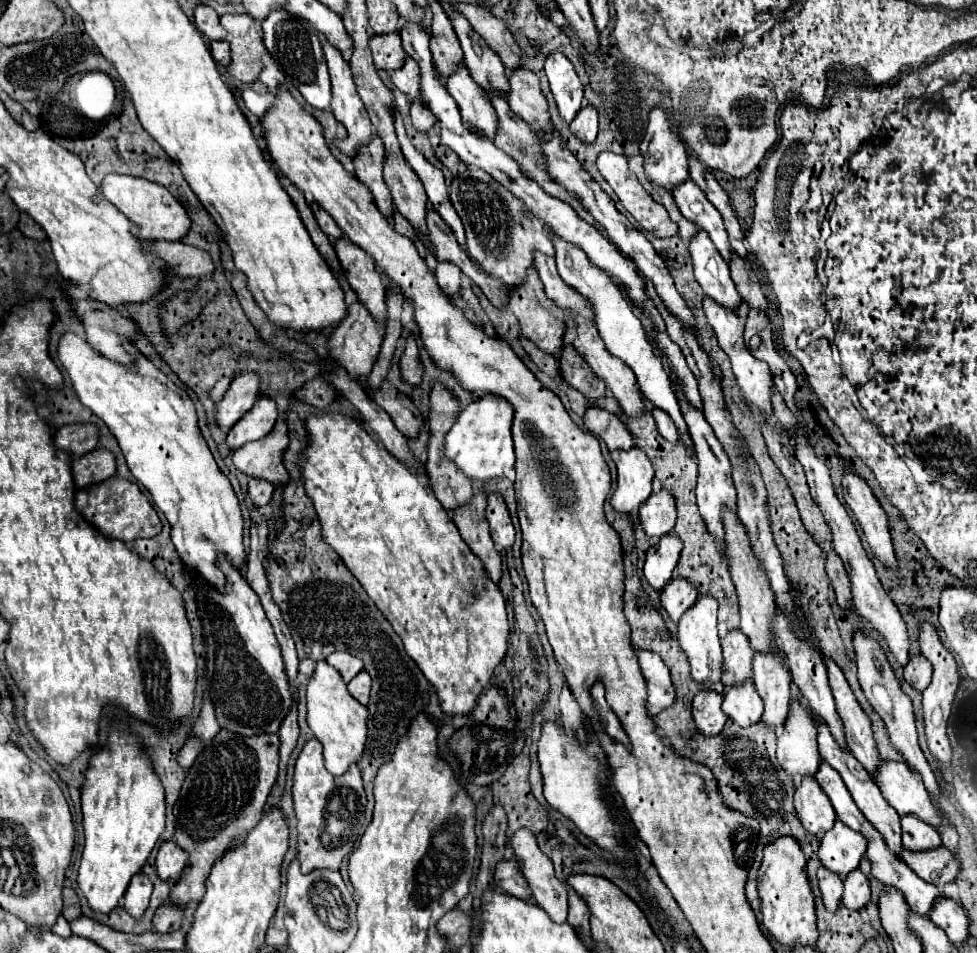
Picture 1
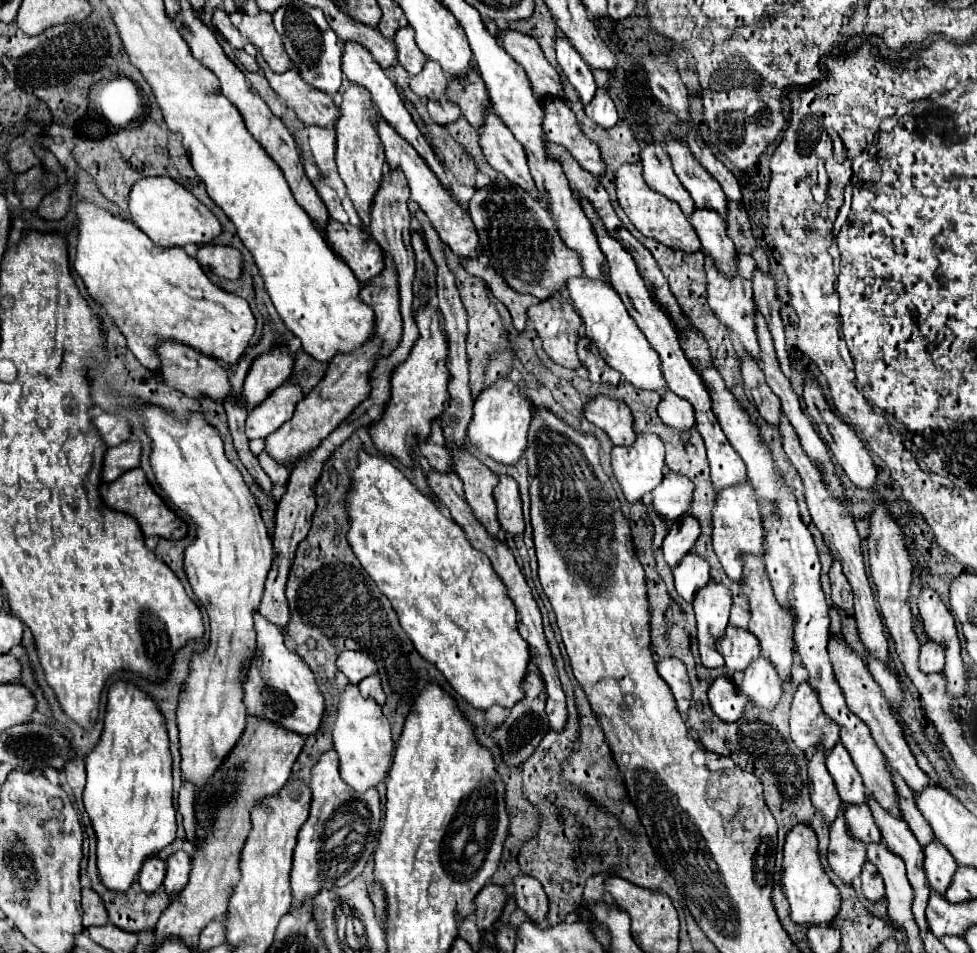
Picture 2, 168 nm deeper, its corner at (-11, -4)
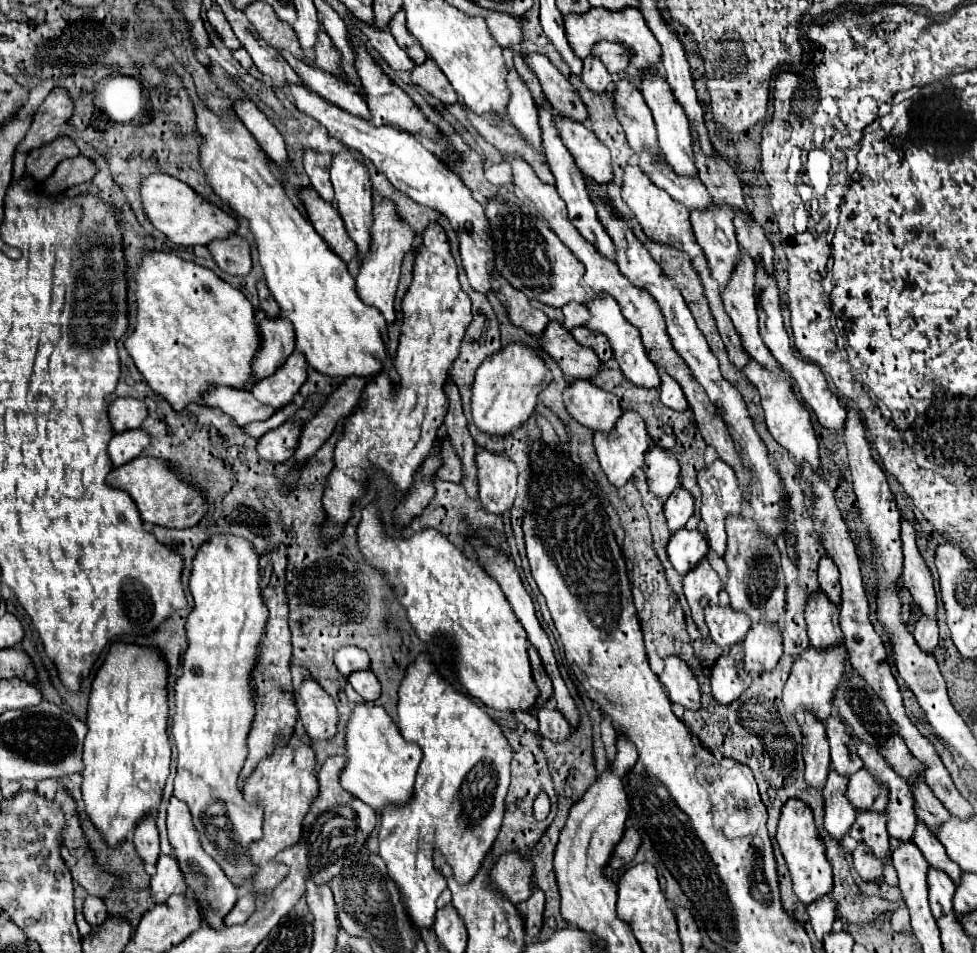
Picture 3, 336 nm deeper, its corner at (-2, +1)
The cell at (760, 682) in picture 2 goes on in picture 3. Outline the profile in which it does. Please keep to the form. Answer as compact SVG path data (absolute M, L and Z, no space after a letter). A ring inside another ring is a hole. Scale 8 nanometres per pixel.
M754 623L742 645L744 669L752 677L770 673L782 657L782 637L778 627L758 627Z

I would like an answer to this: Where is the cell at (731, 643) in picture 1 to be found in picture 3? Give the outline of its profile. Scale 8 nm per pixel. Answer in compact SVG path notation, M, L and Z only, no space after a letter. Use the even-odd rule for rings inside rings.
M706 607L706 625L716 645L728 649L740 643L752 627L748 615L732 611L732 607Z

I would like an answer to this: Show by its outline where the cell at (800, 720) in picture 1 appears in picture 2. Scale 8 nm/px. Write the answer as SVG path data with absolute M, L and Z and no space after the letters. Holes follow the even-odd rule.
M803 682L793 696L789 724L791 738L807 756L811 756L811 750L819 742L823 742L825 750L831 750L839 740L839 726L823 712L817 692L807 682Z

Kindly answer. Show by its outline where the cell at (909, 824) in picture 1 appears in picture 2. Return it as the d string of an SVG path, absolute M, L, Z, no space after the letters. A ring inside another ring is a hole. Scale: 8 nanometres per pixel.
M933 840L931 844L927 844L923 852L925 852L925 872L929 878L929 884L933 892L939 892L939 896L945 896L951 884L951 876L955 874L957 862L939 840Z

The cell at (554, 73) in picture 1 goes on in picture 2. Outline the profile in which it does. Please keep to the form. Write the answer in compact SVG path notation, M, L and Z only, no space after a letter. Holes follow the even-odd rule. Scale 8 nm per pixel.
M559 32L555 38L555 50L557 50L557 60L559 60L565 76L569 78L569 82L579 92L581 102L587 104L593 98L595 88L597 88L589 64L579 56L579 52L575 52L573 44L565 36L561 36Z

